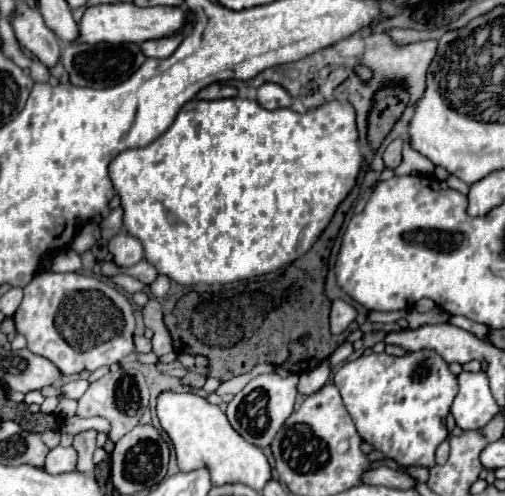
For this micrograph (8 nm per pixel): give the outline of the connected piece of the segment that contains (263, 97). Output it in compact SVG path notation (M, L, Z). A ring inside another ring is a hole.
M264 83L258 87L258 103L264 109L280 109L280 107L290 107L292 97L284 87L276 83Z

